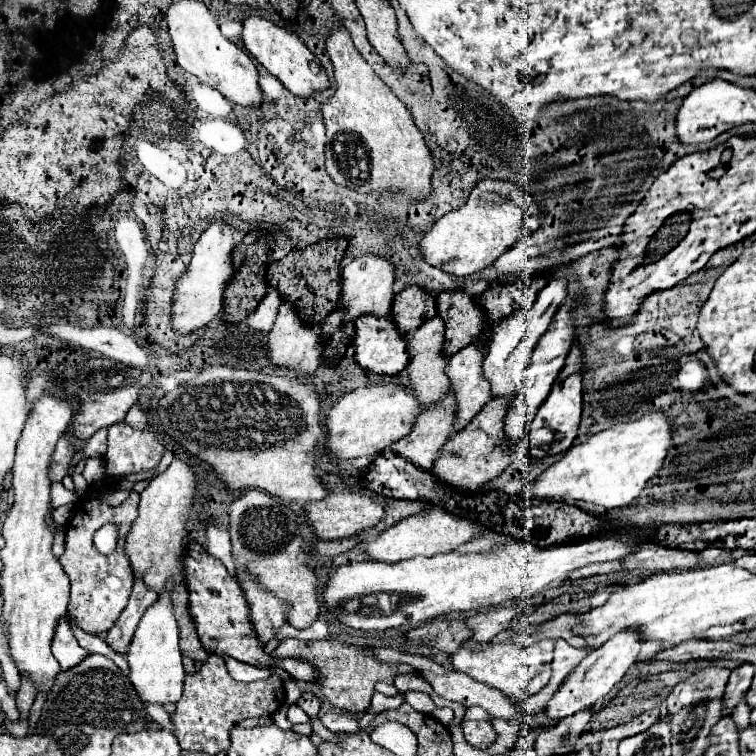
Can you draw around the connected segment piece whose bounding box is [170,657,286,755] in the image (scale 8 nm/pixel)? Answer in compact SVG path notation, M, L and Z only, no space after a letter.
M208 657L200 665L200 671L186 675L182 699L176 703L176 713L170 715L170 719L182 749L218 755L220 751L228 751L230 729L234 723L248 717L270 717L284 705L284 701L284 685L278 675L254 683L238 683L230 677L222 657Z

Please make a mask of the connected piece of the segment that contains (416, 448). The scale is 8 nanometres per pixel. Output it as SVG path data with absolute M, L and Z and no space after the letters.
M448 389L448 393L438 403L428 409L422 409L412 433L396 441L398 455L430 471L434 461L442 455L442 447L456 433L454 411L454 389Z

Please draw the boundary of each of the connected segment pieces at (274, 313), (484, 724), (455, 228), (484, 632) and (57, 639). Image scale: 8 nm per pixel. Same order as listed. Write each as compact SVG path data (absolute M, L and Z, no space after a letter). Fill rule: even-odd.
M270 287L266 297L262 299L262 303L246 317L246 323L258 331L270 331L270 327L274 325L274 319L278 317L278 307L282 305L282 295L278 289Z
M462 721L462 731L466 741L478 749L486 749L496 739L490 721Z
M484 179L474 185L464 207L450 211L438 219L432 229L422 237L420 247L424 259L452 275L470 275L492 265L506 249L510 249L520 237L534 233L544 219L540 203L534 203L520 185L510 181Z
M516 605L516 607L496 607L496 609L490 609L486 613L478 613L474 617L468 617L466 619L466 625L470 629L474 629L474 641L492 641L500 631L508 629L510 627L510 621L520 615L522 609Z
M64 617L58 621L58 627L54 631L52 653L54 653L54 657L56 657L56 661L60 663L62 669L74 667L76 663L80 663L88 655L88 651L78 645L78 641L72 635L72 629L70 629L70 625Z

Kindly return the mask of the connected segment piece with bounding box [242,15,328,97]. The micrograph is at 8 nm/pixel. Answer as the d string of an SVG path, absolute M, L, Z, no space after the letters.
M248 15L242 23L244 23L244 31L242 31L242 43L244 43L244 47L288 91L292 91L294 95L306 97L306 95L314 95L316 91L328 87L328 77L326 77L324 69L322 67L312 67L314 65L314 55L310 53L310 49L296 35L292 35L284 27L276 25L274 21L258 17L258 15Z

